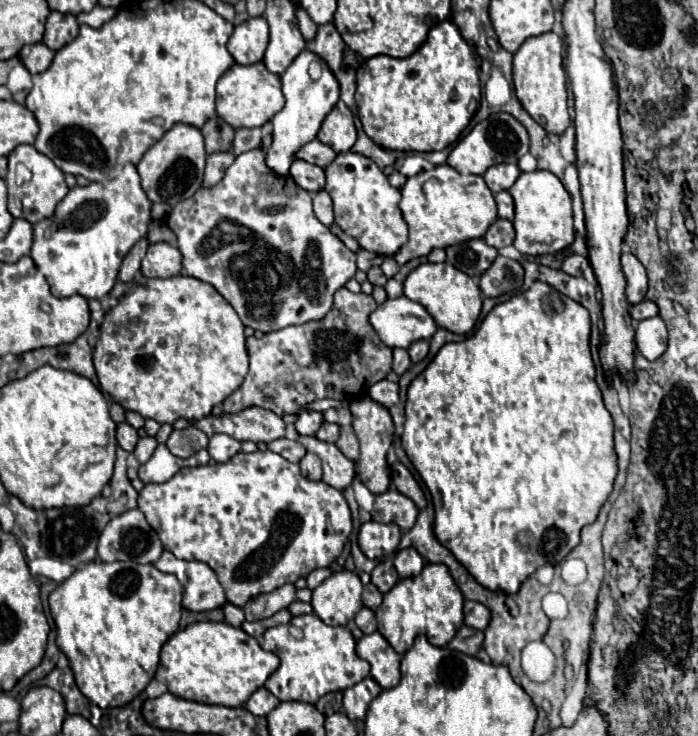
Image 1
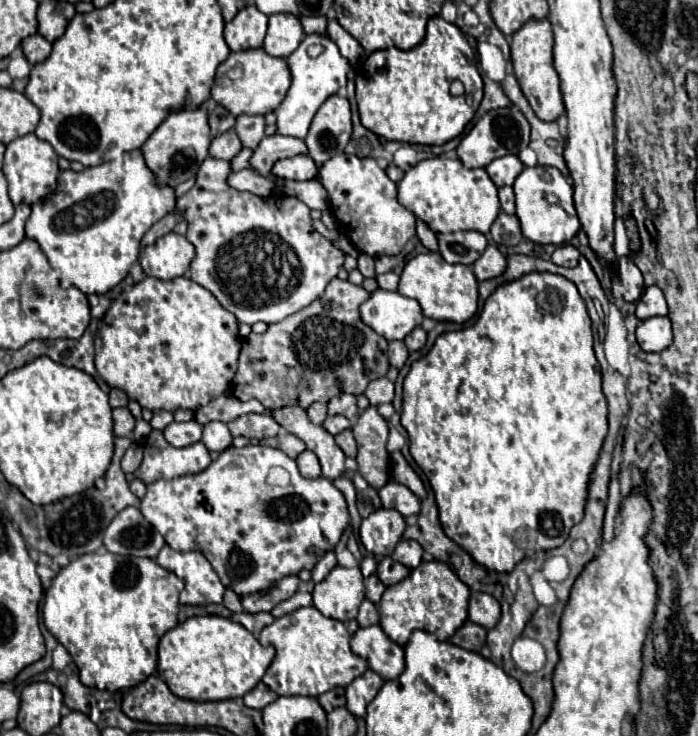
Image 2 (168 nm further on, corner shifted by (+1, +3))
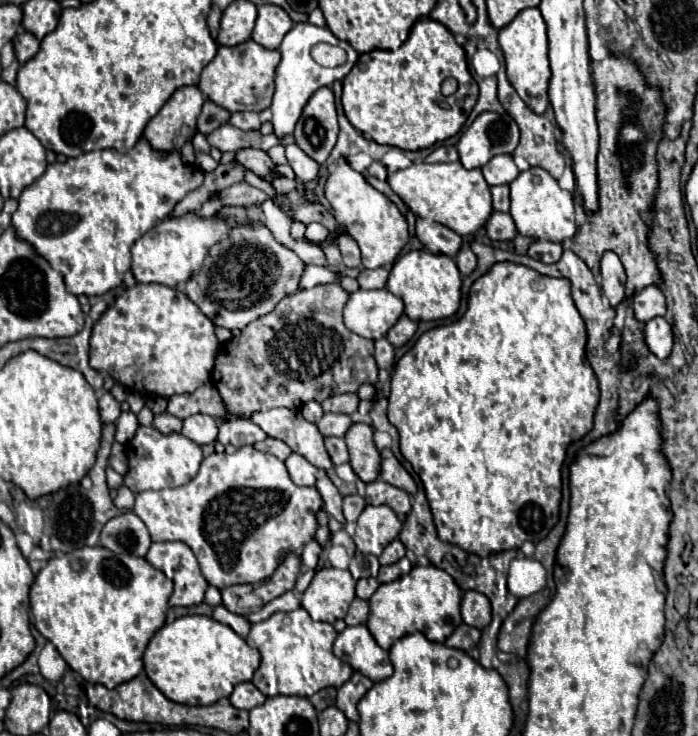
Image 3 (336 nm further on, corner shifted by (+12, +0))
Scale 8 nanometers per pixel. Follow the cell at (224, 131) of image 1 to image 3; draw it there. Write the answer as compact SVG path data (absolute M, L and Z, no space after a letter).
M206 100L202 106L202 112L198 116L198 130L204 134L210 134L212 130L226 124L228 120L230 120L230 112L226 108L214 104L212 100Z

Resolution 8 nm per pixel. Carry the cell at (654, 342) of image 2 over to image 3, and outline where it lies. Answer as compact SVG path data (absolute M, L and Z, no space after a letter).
M658 316L658 318L652 318L650 322L646 322L644 336L646 336L648 348L658 358L668 358L670 356L672 344L674 344L674 334L672 334L672 326L664 318Z

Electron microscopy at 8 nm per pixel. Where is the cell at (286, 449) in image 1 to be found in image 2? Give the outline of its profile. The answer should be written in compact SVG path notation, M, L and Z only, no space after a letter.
M281 431L277 437L273 439L261 439L261 445L269 445L269 447L277 447L283 453L287 453L291 459L295 459L299 453L305 451L305 443L301 439L297 439L295 435Z

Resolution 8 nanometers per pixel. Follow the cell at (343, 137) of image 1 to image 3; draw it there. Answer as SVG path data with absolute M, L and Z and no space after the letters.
M322 86L310 96L296 124L294 136L296 136L296 144L310 158L324 164L338 136L336 106L334 106L334 94L330 88Z

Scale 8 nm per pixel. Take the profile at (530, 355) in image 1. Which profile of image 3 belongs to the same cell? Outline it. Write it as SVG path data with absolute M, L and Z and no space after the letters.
M496 262L486 274L482 274L472 284L468 292L468 306L466 312L460 316L460 320L424 332L418 338L418 342L396 362L396 368L392 372L392 390L388 396L388 420L398 428L402 456L412 464L414 472L420 476L426 488L434 524L442 540L460 544L466 552L488 556L490 552L498 552L504 548L508 550L520 548L526 540L540 542L556 526L558 506L562 496L560 468L566 458L566 448L572 440L580 440L592 428L592 420L600 396L598 380L594 376L592 366L586 360L584 348L586 348L586 324L574 306L568 278L544 276L528 266L514 264L514 262Z

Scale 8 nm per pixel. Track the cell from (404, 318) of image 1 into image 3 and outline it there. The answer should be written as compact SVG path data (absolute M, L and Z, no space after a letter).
M356 290L344 306L344 324L362 338L378 340L404 314L404 302L382 290Z

